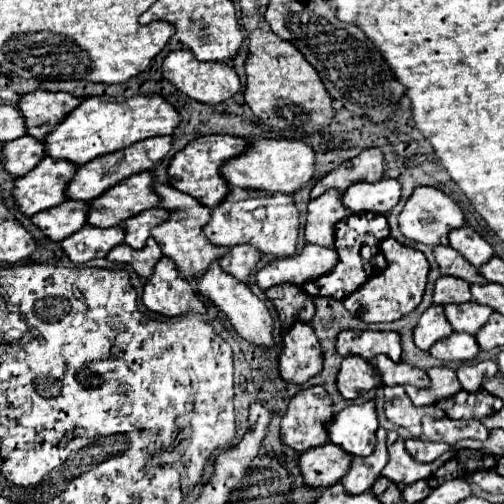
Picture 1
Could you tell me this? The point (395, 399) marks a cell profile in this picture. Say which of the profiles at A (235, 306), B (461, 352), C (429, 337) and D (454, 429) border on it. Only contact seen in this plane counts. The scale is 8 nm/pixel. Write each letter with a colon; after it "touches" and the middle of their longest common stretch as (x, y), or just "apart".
A: apart
B: apart
C: apart
D: touches (435, 417)

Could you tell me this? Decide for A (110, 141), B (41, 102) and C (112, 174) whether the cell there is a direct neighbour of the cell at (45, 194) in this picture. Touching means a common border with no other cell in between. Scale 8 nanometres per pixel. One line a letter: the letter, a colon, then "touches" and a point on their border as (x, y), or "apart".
A: touches (62, 159)
B: apart
C: touches (70, 181)

